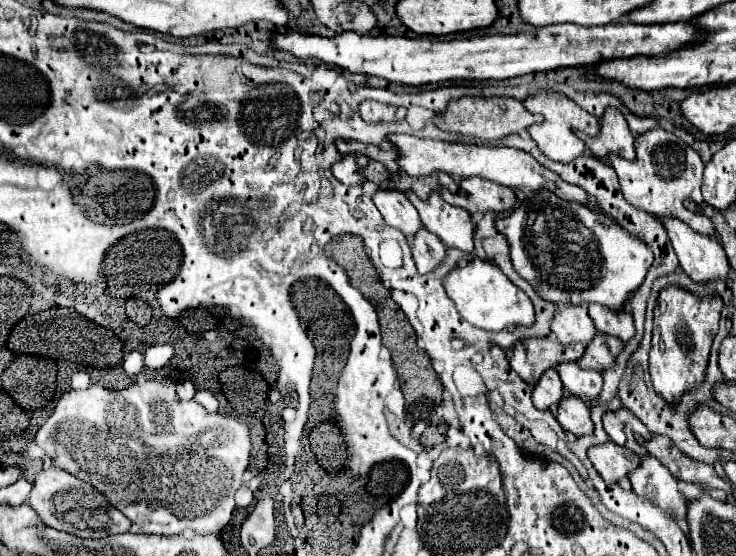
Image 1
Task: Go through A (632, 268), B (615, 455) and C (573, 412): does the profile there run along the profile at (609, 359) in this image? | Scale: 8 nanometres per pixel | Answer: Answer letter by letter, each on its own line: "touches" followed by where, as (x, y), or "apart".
A: apart
B: apart
C: apart

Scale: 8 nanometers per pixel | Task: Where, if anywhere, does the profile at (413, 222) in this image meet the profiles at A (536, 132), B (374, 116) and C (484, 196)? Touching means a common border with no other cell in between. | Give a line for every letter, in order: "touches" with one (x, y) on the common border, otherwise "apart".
A: apart
B: apart
C: apart

